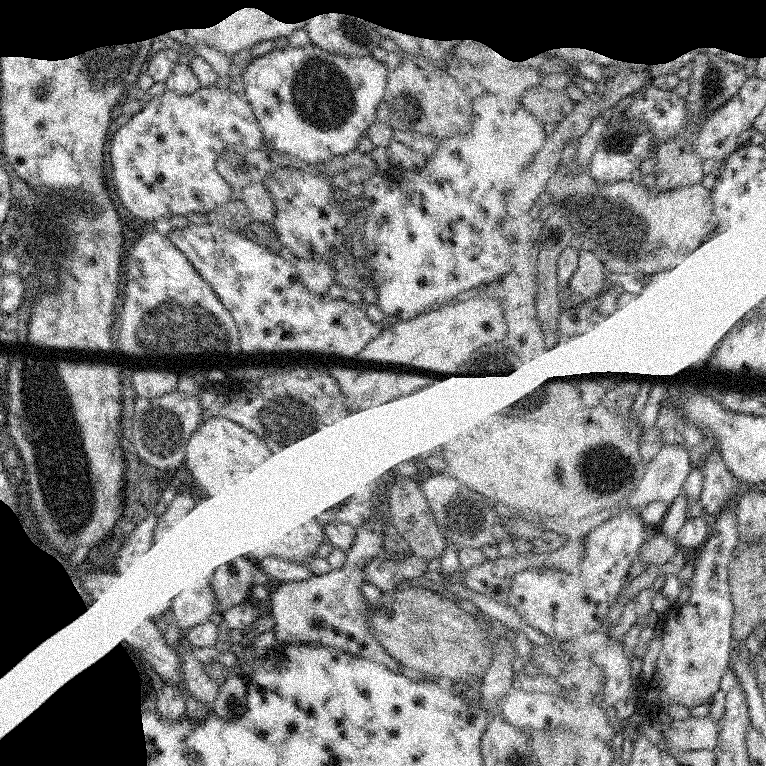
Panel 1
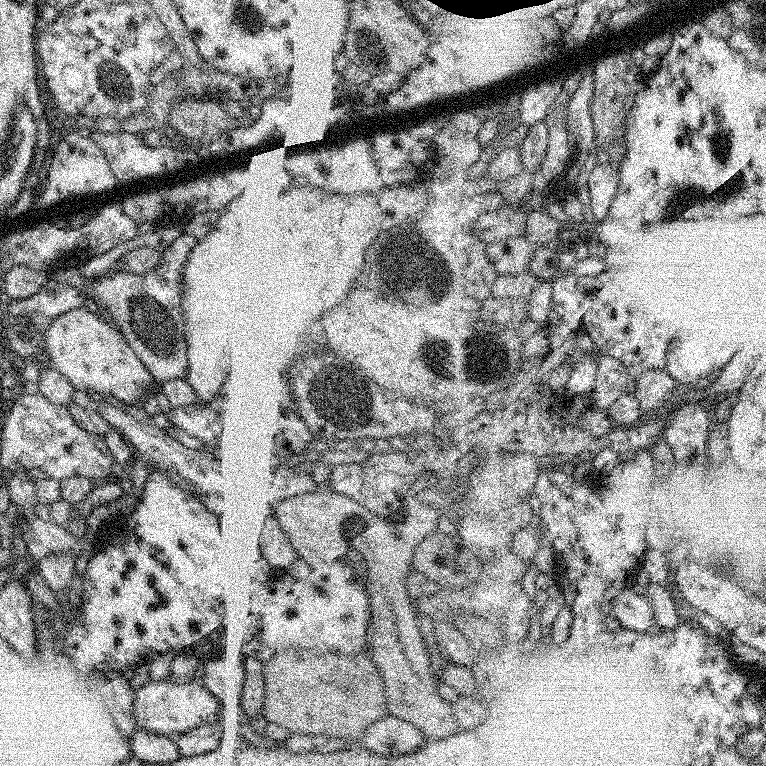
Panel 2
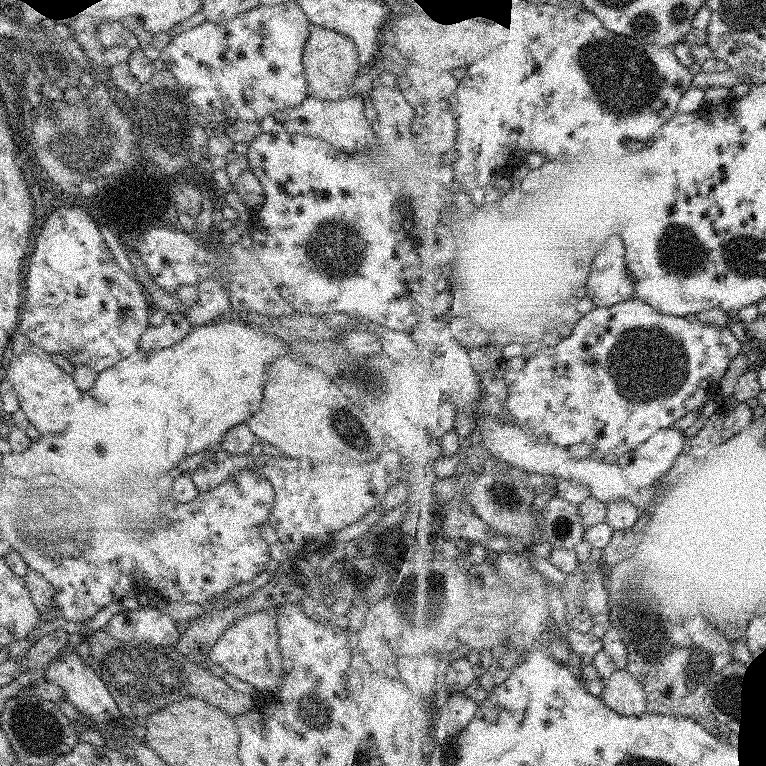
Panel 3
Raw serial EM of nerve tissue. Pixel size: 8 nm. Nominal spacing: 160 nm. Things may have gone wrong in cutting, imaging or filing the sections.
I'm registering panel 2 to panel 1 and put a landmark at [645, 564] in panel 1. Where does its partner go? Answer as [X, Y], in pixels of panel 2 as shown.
[563, 436]

